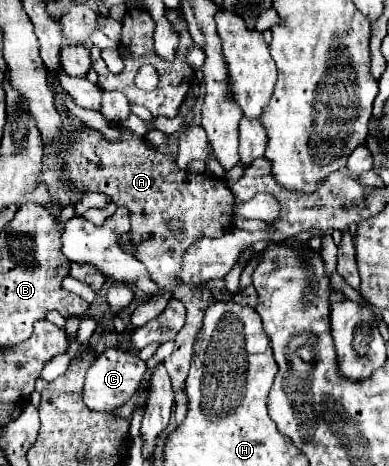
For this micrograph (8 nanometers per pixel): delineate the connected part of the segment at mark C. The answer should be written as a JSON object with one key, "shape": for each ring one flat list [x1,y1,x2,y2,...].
{"shape":[[118,347,112,349,104,349,92,363,92,367,86,373,86,385,84,385,84,403,88,409,92,411,100,411,100,413,110,413,116,407,124,405,124,401,128,401,134,391,140,385,140,379,146,371,146,363,134,355,134,353,124,353]]}

